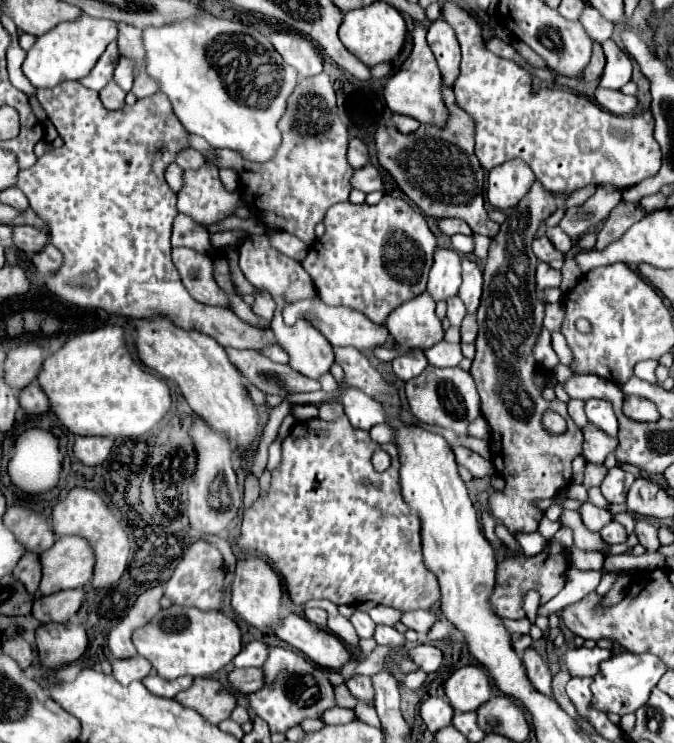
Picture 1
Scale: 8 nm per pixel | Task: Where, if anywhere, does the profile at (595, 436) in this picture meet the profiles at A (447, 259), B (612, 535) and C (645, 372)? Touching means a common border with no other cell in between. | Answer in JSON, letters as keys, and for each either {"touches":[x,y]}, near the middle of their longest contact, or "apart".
{"A":"apart","B":"apart","C":"apart"}

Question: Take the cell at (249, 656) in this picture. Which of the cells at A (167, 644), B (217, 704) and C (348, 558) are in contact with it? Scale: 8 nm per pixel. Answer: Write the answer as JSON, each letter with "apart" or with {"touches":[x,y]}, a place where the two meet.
{"A":{"touches":[238,653]},"B":"apart","C":"apart"}

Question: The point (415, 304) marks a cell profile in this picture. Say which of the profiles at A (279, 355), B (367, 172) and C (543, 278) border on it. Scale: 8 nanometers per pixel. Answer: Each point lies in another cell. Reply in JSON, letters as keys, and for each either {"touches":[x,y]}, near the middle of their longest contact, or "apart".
{"A":"apart","B":"apart","C":"apart"}

